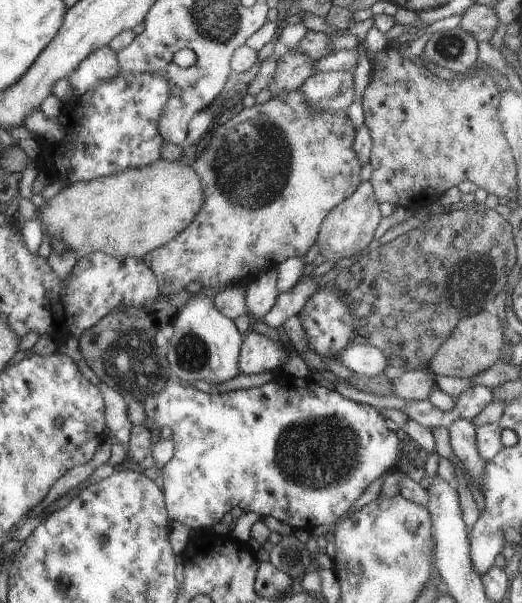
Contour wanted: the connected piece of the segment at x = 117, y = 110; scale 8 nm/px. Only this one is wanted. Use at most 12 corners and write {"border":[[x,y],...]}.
{"border":[[119,72],[21,120],[64,187],[161,159],[169,84]]}

